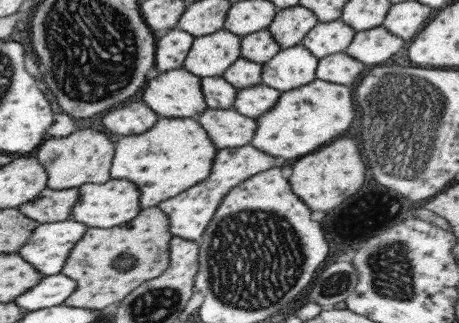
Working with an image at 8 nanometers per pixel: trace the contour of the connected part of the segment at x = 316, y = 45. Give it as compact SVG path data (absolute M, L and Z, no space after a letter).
M339 18L330 22L316 23L305 35L302 46L320 59L340 53L352 40L354 32Z

